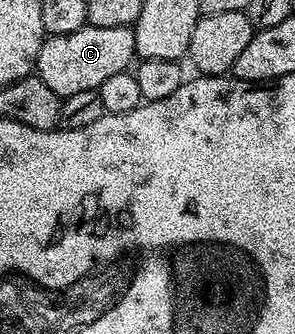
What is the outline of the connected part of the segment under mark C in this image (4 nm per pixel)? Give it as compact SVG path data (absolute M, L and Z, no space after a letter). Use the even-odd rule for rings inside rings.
M86 25L78 32L70 32L66 36L45 37L36 57L34 74L42 80L42 84L46 84L46 88L50 88L50 92L63 100L78 92L99 90L102 80L128 70L135 58L133 27L98 28Z

